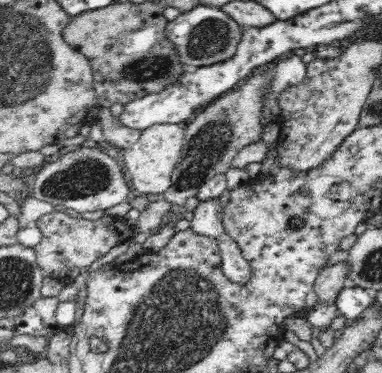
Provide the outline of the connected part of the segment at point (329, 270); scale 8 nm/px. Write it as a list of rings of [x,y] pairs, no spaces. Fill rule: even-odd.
[[[337,262],[335,265],[322,268],[313,287],[318,302],[332,304],[342,289],[352,286],[352,278],[348,278],[348,273],[350,266],[346,262]]]

